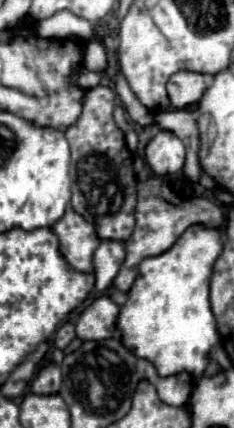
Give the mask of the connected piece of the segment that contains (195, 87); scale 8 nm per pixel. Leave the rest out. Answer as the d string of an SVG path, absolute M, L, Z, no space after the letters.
M178 71L168 79L168 97L174 109L184 109L188 105L198 103L200 95L204 93L206 81L204 75L192 71Z

